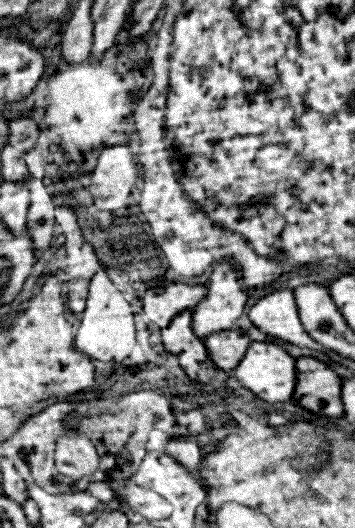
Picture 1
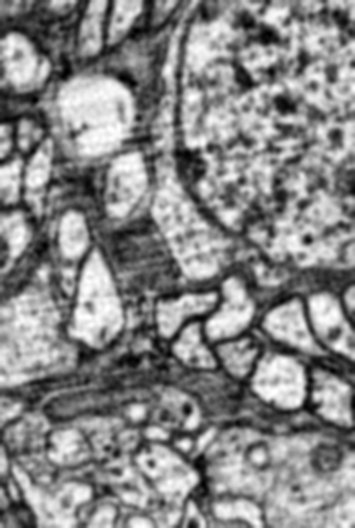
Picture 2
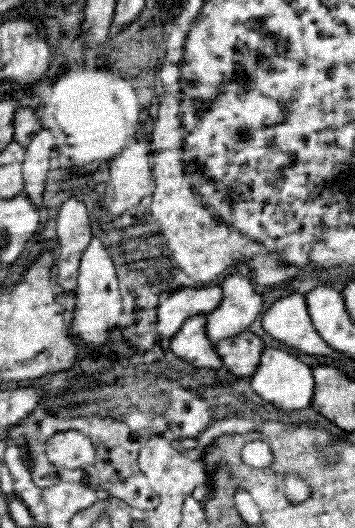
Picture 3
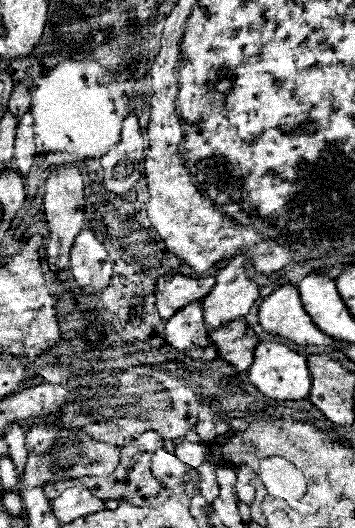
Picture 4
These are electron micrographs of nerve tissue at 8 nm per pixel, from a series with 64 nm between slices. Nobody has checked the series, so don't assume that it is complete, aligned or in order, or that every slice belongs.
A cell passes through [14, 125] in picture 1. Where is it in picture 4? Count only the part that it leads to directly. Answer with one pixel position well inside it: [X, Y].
[20, 102]

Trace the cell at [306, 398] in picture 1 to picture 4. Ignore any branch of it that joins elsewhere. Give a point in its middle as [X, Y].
[333, 389]

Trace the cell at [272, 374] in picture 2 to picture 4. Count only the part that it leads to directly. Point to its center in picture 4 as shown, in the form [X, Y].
[281, 374]

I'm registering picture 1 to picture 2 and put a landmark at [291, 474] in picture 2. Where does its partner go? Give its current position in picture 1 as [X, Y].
[300, 485]

